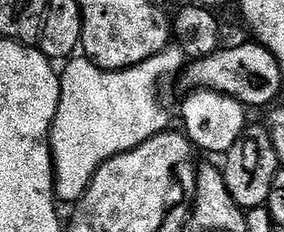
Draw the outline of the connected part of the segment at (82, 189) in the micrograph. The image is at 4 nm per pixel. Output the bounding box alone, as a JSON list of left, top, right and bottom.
[50,42,185,202]

